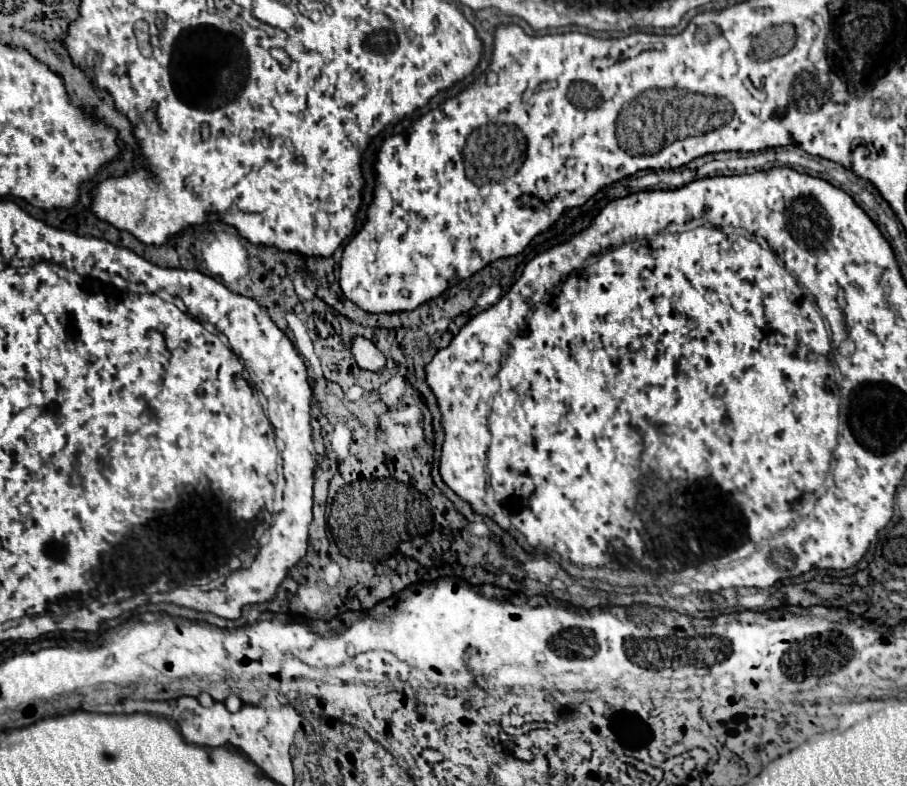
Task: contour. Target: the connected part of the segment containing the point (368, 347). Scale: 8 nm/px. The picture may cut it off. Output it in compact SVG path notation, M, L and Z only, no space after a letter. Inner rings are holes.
M353 338L353 356L357 360L357 364L363 370L373 370L373 372L381 372L385 368L385 356L375 348L373 342L369 342L367 338Z

